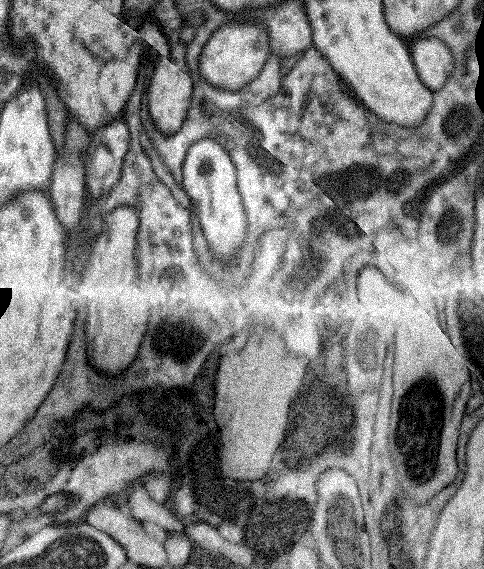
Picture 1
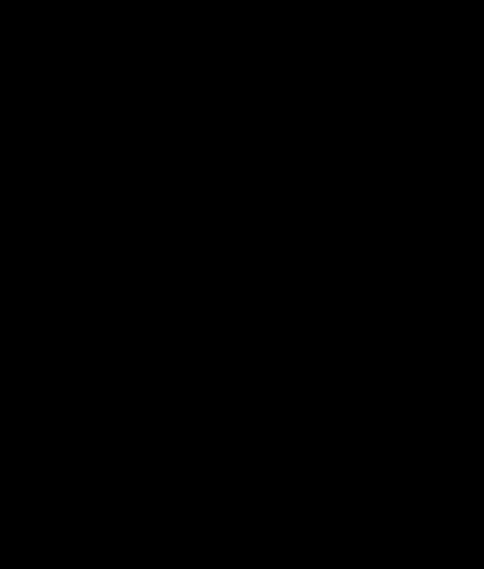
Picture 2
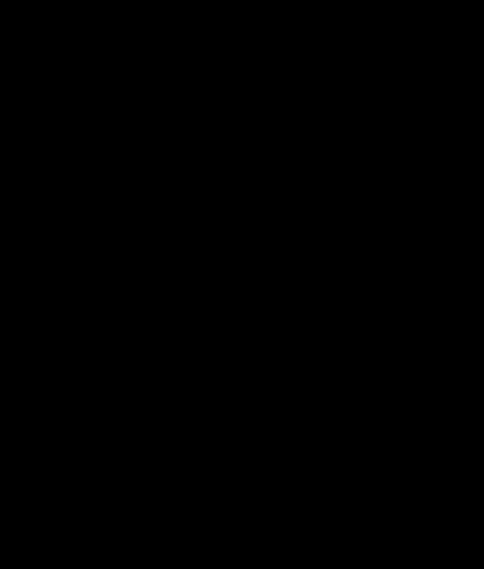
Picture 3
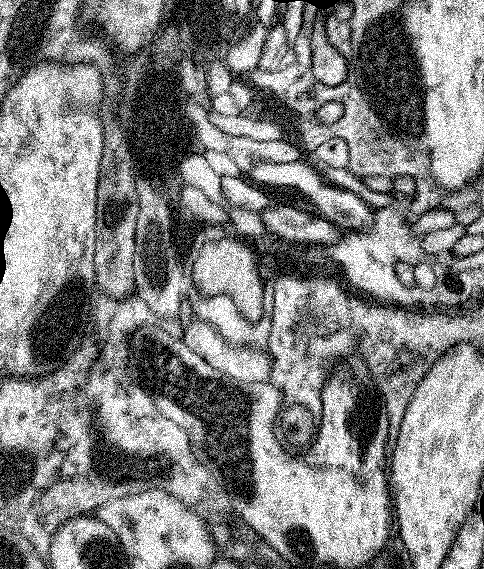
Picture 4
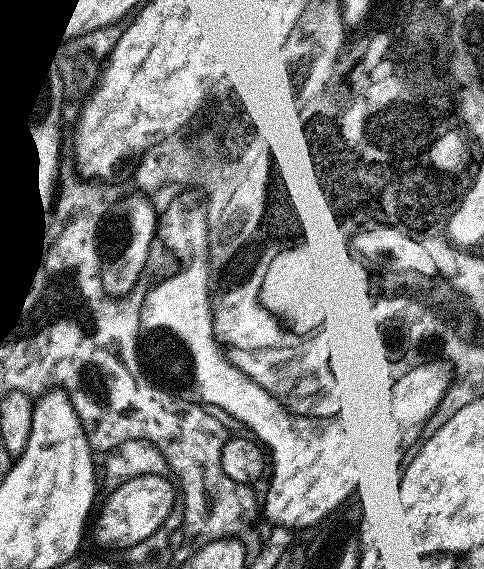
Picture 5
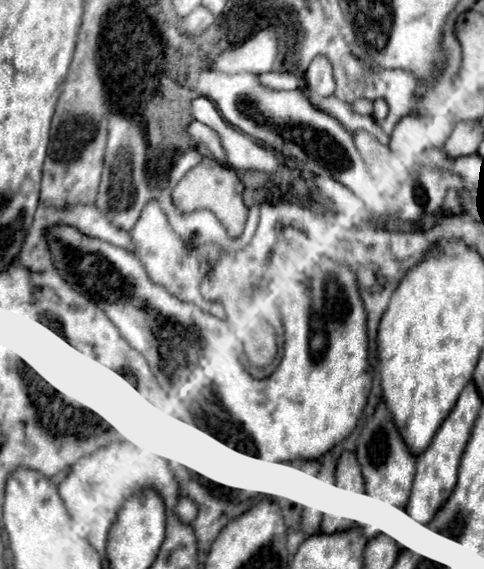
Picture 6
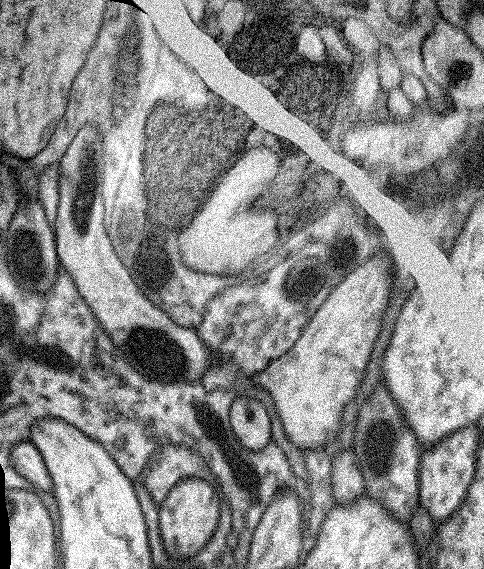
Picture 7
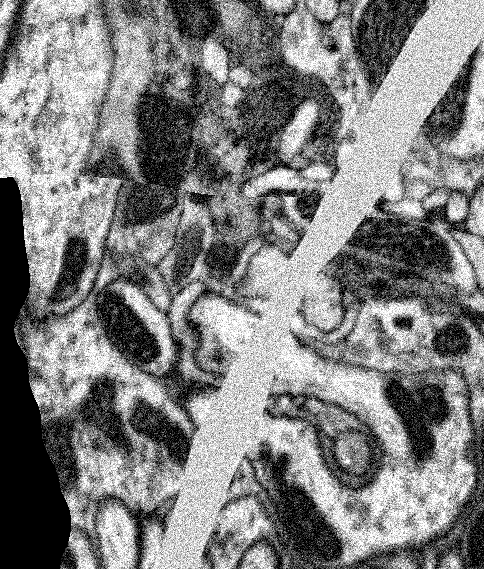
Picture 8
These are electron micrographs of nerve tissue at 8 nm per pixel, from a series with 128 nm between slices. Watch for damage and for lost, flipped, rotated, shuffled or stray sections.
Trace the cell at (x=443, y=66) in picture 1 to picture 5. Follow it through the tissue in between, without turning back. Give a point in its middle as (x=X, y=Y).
(x=16, y=409)

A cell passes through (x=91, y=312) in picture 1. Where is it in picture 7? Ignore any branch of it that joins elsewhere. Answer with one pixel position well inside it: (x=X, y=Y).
(x=306, y=385)

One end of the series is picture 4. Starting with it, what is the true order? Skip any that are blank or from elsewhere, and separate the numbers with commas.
4, 6, 8, 5, 7, 1

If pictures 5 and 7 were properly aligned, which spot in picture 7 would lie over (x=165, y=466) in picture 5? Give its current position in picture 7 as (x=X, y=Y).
(x=194, y=472)

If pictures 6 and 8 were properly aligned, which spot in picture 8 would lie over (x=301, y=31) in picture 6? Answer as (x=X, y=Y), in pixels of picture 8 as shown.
(x=324, y=121)

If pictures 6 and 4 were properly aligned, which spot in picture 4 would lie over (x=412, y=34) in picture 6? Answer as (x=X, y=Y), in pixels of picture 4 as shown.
(x=444, y=101)

